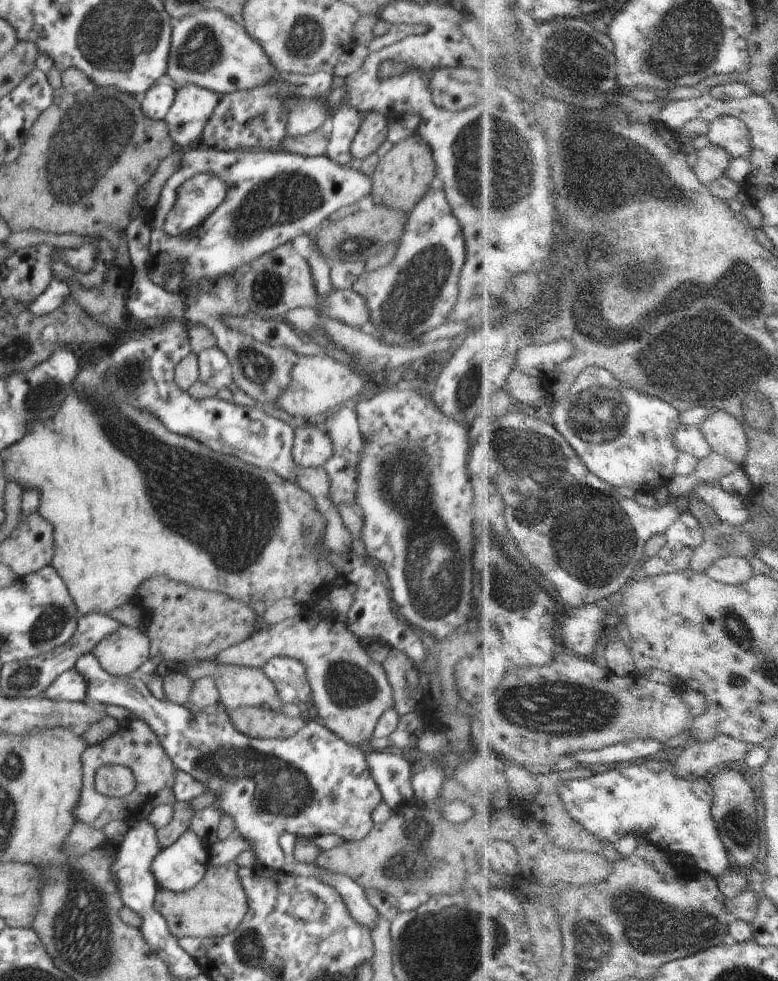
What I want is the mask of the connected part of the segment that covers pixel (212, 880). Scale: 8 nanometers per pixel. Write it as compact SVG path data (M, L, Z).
M234 864L208 865L204 876L186 892L160 887L154 906L166 919L169 931L177 940L182 937L217 937L232 932L243 921L247 911L247 896Z

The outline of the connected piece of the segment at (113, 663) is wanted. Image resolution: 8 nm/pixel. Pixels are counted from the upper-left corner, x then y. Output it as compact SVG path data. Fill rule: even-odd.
M122 625L116 633L103 639L93 653L106 672L130 677L138 675L138 668L149 659L150 641L139 628Z

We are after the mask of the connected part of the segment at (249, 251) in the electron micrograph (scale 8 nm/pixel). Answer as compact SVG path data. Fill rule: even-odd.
M196 148L190 150L183 154L181 158L179 167L177 171L166 181L166 184L162 187L160 200L157 202L157 205L154 209L154 217L150 220L149 228L151 230L151 239L149 243L149 254L145 262L146 270L148 276L152 282L158 284L158 286L164 287L165 282L162 280L164 275L166 275L176 262L181 265L179 272L181 273L181 281L179 282L179 288L181 289L180 296L188 296L188 292L192 291L195 287L198 287L201 284L201 281L209 281L210 283L216 283L221 277L230 277L234 275L237 277L237 270L247 269L248 265L252 264L254 260L258 257L261 257L263 254L272 252L276 247L282 246L283 244L290 243L296 236L313 236L323 225L324 217L335 213L338 208L346 207L348 205L354 205L358 203L364 203L368 201L370 192L371 192L371 182L372 180L361 173L356 169L354 165L345 167L344 165L339 165L338 163L332 162L327 156L320 155L315 157L306 157L305 155L300 154L298 150L287 153L284 149L256 149L252 151L221 151L220 149L213 148ZM200 173L212 173L221 178L226 187L226 194L224 200L216 207L216 210L209 214L206 217L206 220L201 224L199 231L193 236L189 237L188 235L184 236L170 236L163 227L162 219L166 216L167 212L171 208L172 204L175 202L177 188L188 178L196 176Z

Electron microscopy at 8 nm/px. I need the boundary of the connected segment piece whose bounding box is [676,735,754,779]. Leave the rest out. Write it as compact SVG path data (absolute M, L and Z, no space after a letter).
M720 735L709 741L694 741L678 758L677 776L699 779L707 776L707 769L741 761L754 748L753 743L739 741L730 735Z

